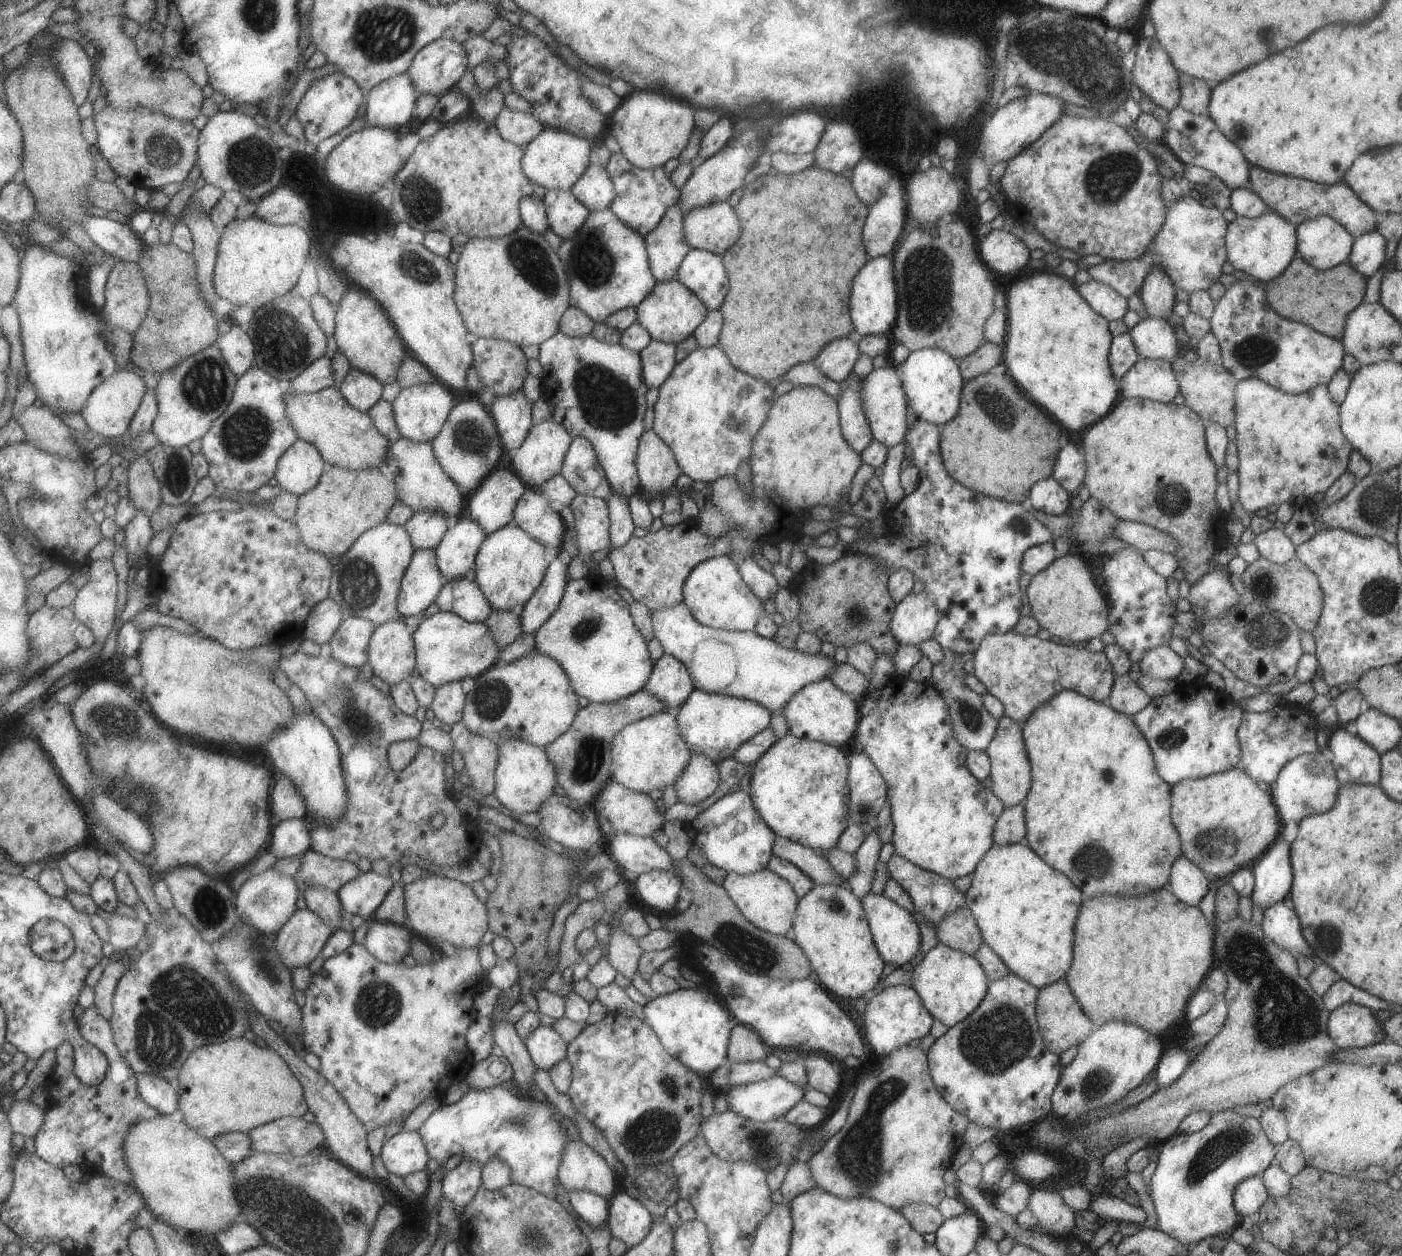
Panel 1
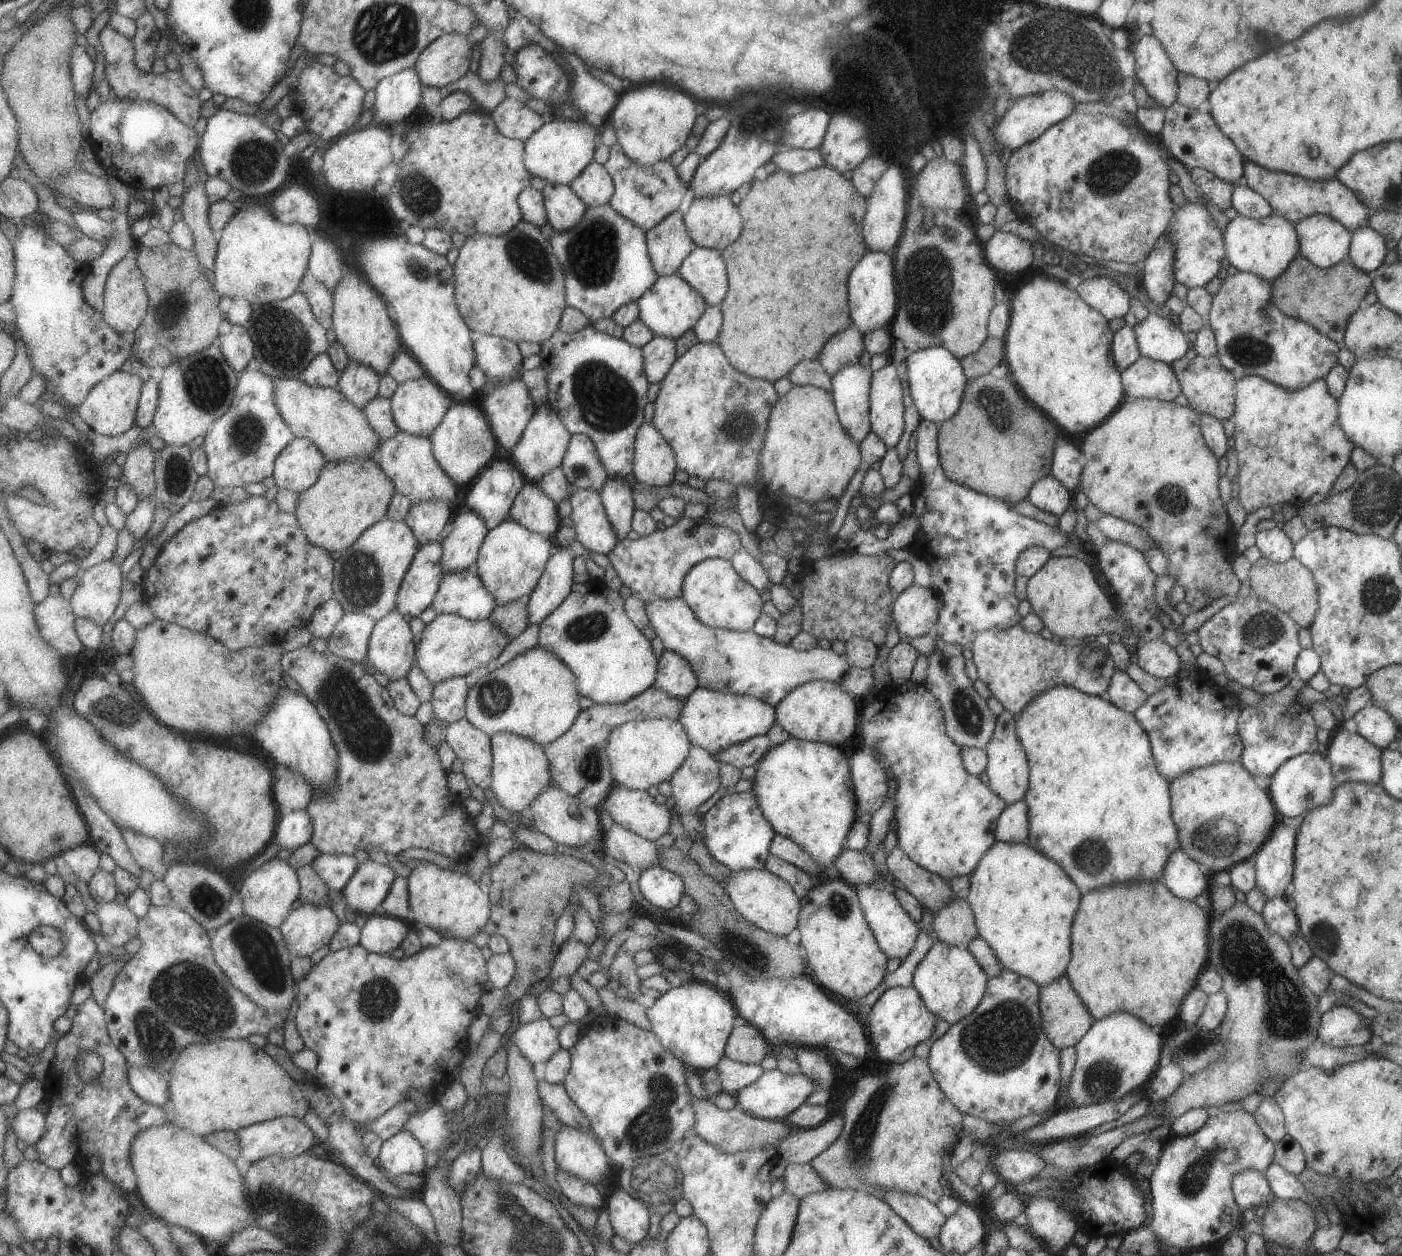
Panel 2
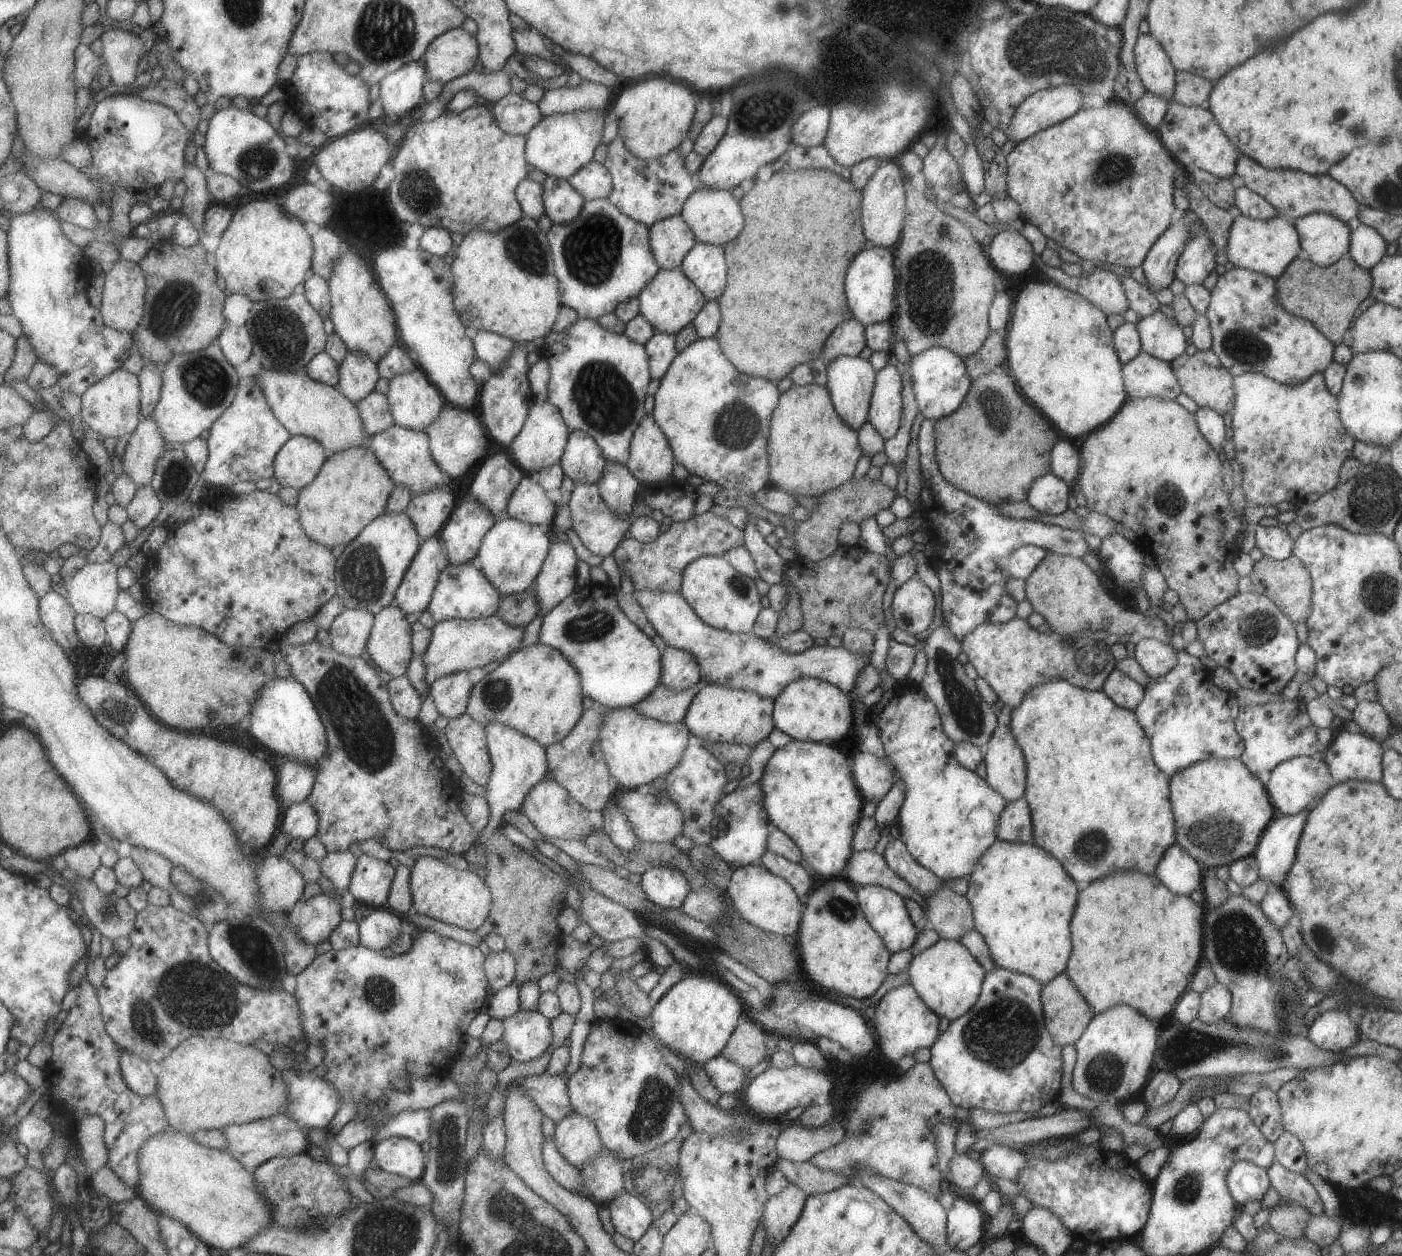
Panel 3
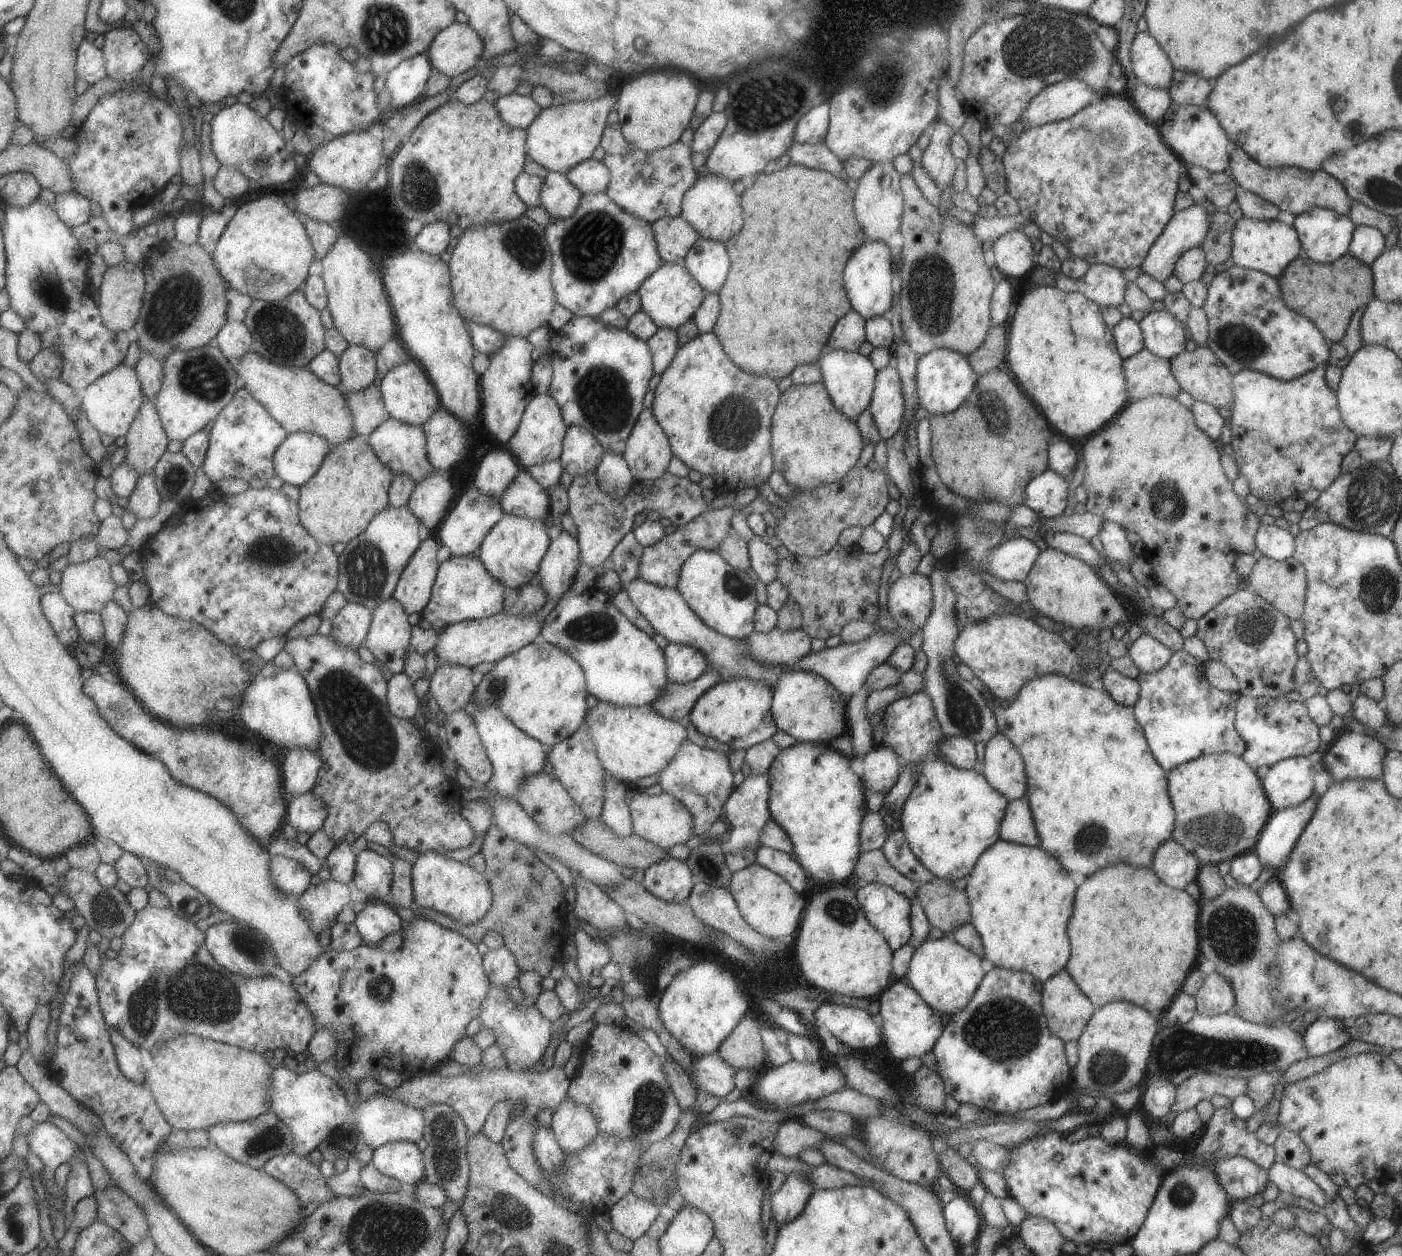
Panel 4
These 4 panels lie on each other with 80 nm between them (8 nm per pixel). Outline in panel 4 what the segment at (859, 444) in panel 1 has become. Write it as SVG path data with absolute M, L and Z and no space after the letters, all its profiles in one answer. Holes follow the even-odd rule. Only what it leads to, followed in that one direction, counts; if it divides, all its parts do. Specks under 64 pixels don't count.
M824 347L821 357L817 360L817 366L821 372L821 383L824 386L826 395L829 396L833 406L845 414L849 420L857 421L857 416L869 407L876 369L868 357L861 356L857 352L847 352L839 348Z

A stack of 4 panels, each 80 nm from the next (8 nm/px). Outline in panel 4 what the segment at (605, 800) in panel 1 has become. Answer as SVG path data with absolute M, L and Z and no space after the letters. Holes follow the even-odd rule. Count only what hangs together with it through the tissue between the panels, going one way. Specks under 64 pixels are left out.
M634 789L633 797L627 802L632 821L632 833L665 851L675 845L686 844L694 835L695 828L693 828L691 814L671 794L663 792L657 796L647 796L643 790Z

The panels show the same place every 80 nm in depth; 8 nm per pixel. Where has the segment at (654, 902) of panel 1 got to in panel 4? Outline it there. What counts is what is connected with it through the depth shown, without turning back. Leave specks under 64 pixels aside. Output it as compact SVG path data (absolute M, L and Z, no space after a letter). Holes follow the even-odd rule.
M663 858L643 872L640 884L655 898L663 902L684 903L695 881L687 864L676 858Z

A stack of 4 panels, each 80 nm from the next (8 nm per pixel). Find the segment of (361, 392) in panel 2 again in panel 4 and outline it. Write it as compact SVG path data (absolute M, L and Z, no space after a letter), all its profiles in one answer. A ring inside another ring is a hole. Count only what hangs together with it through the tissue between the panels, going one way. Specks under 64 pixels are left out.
M351 344L340 360L342 382L338 388L343 394L365 390L377 380L378 362L371 348Z

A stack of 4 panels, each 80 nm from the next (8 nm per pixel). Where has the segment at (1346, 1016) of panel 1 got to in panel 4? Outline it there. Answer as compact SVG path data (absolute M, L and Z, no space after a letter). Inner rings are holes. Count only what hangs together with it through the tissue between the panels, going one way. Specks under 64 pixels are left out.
M1333 1018L1315 1019L1302 1034L1303 1046L1308 1057L1317 1057L1342 1048L1350 1042L1341 1020Z

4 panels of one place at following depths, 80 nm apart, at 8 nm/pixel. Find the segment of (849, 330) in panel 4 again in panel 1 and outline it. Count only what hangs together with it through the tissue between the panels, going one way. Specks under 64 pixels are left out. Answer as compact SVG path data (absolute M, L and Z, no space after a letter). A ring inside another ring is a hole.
M854 335L843 336L831 340L823 347L815 356L812 364L826 378L837 383L839 380L843 380L849 372L852 372L853 365L859 354L857 337Z

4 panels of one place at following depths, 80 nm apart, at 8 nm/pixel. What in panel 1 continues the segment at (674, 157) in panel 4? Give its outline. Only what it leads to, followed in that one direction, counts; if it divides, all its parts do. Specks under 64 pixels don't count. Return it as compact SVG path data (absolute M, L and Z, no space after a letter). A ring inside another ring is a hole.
M620 151L611 153L605 171L611 180L614 198L608 207L613 216L617 216L625 226L633 228L637 234L645 237L661 221L663 214L669 206L679 200L679 190L675 187L666 175L661 166L657 168L641 169L630 164Z

